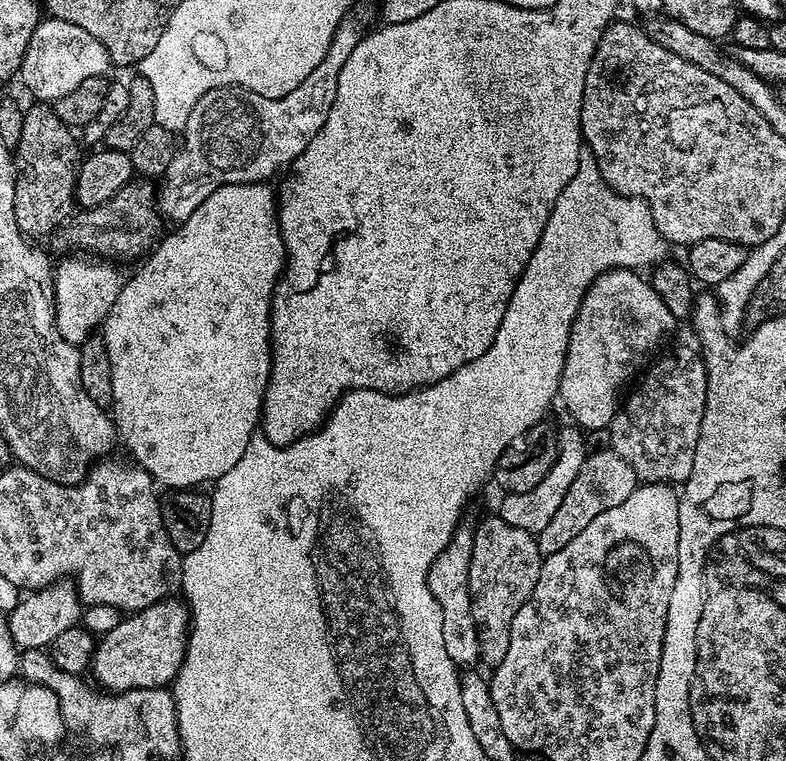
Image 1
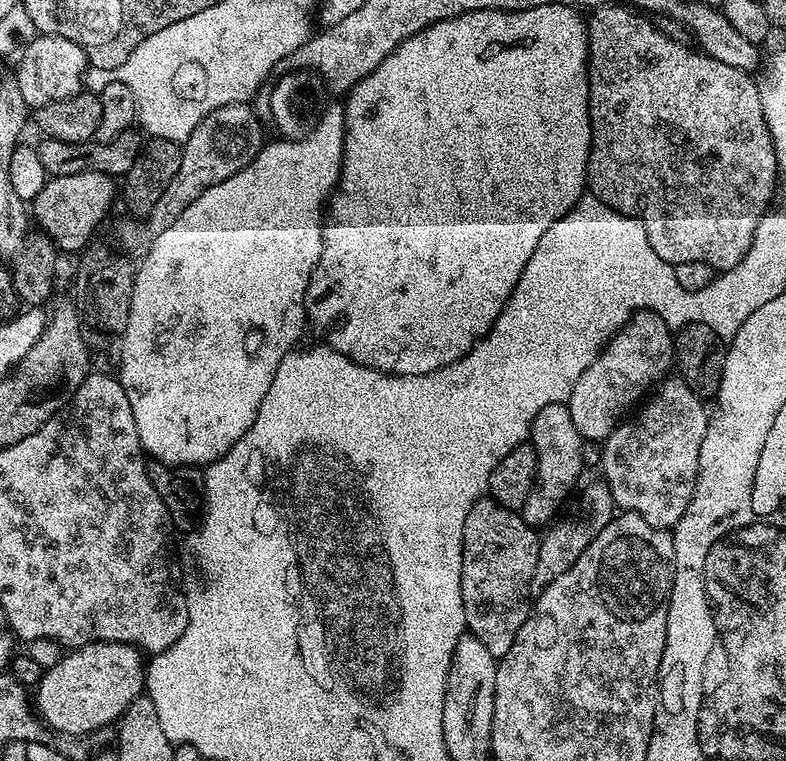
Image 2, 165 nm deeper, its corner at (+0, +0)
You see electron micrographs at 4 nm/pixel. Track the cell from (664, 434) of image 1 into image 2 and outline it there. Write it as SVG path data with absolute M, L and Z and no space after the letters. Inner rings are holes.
M665 379L655 389L656 397L643 405L644 409L641 407L635 415L625 419L609 434L608 439L602 444L600 463L602 473L604 472L602 480L610 490L613 505L617 509L646 518L650 526L665 530L675 528L682 514L686 514L686 506L690 506L690 498L694 494L698 478L698 454L702 450L702 438L706 438L710 415L709 409L704 409L705 401L694 390L688 388L684 380L672 379Z

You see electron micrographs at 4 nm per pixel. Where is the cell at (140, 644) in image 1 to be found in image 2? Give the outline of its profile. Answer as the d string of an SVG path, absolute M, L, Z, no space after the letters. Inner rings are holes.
M94 642L65 651L54 667L44 669L44 677L35 685L34 702L39 711L42 709L41 719L56 731L62 732L62 736L66 738L88 738L91 732L96 732L107 724L115 725L120 715L130 706L130 702L134 702L145 691L146 668L142 660L140 664L140 659L142 653L139 648L120 642Z

